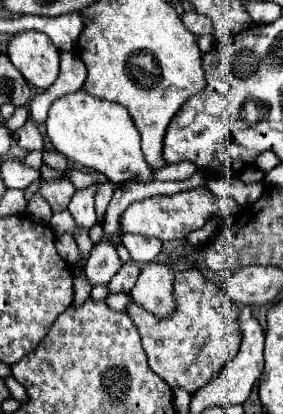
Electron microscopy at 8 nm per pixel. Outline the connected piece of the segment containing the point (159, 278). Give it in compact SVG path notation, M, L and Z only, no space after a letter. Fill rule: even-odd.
M149 262L141 270L131 290L133 300L161 318L169 316L175 308L175 302L171 296L173 276L175 276L175 266L171 262L169 264Z

